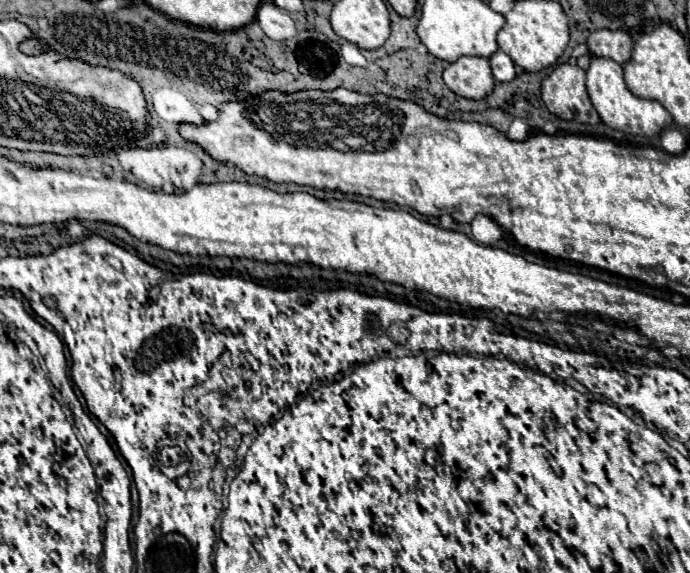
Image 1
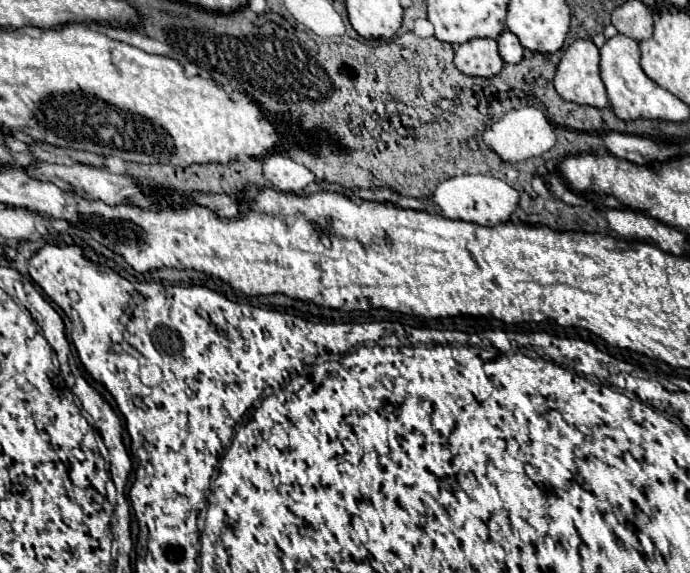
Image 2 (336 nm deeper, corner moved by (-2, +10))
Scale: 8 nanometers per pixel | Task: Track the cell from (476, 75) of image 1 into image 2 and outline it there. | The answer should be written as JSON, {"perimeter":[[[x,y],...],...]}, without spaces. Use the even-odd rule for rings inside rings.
{"perimeter":[[[474,38],[456,46],[454,66],[468,76],[492,78],[502,70],[504,62],[498,54],[496,40]]]}

